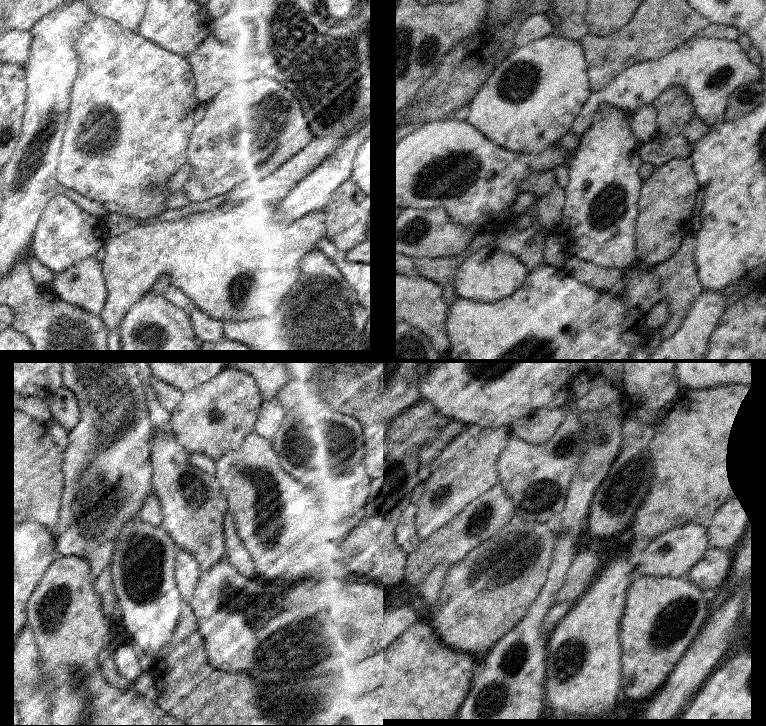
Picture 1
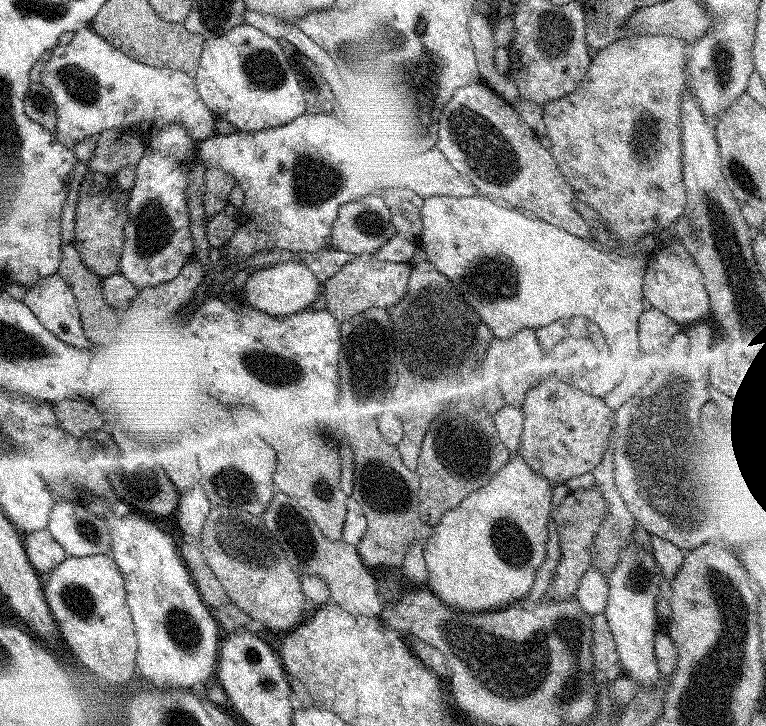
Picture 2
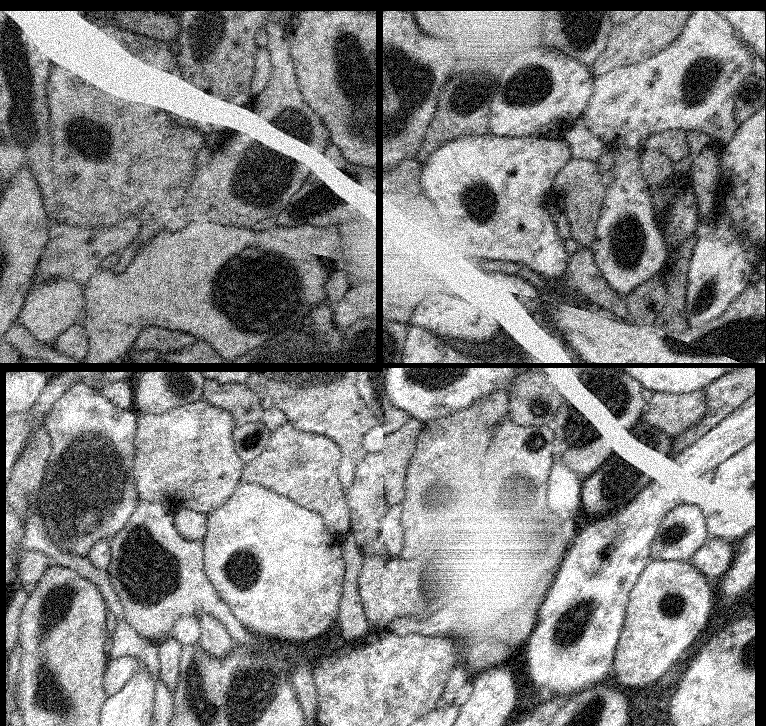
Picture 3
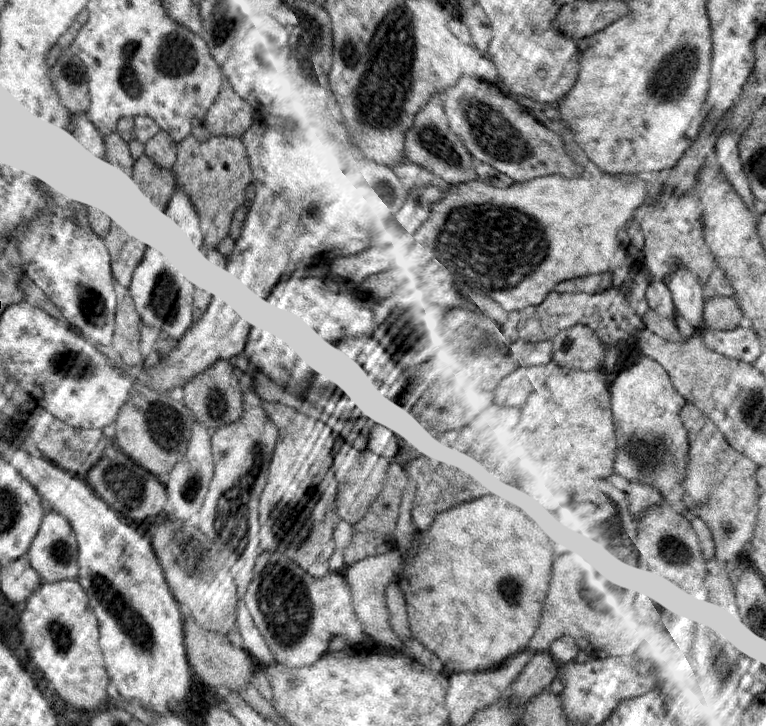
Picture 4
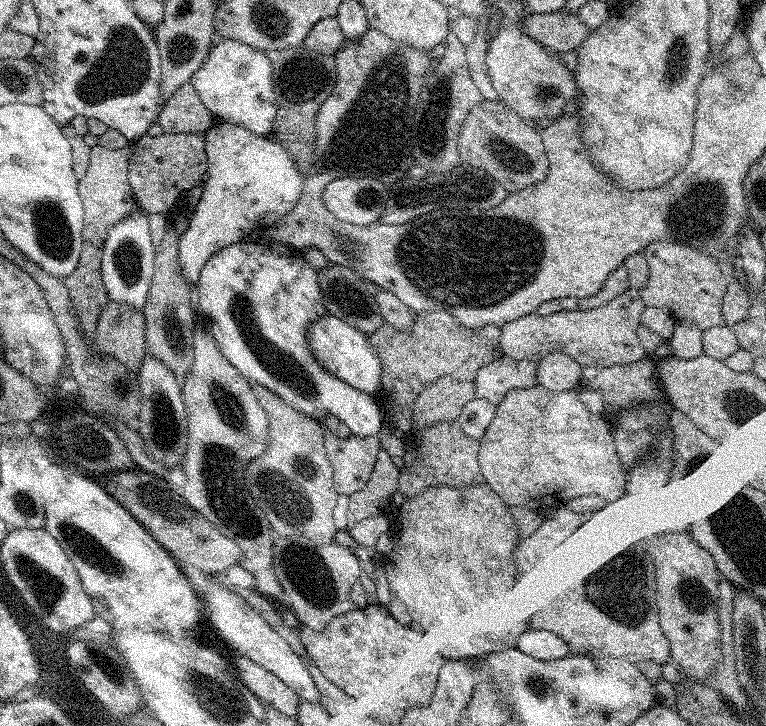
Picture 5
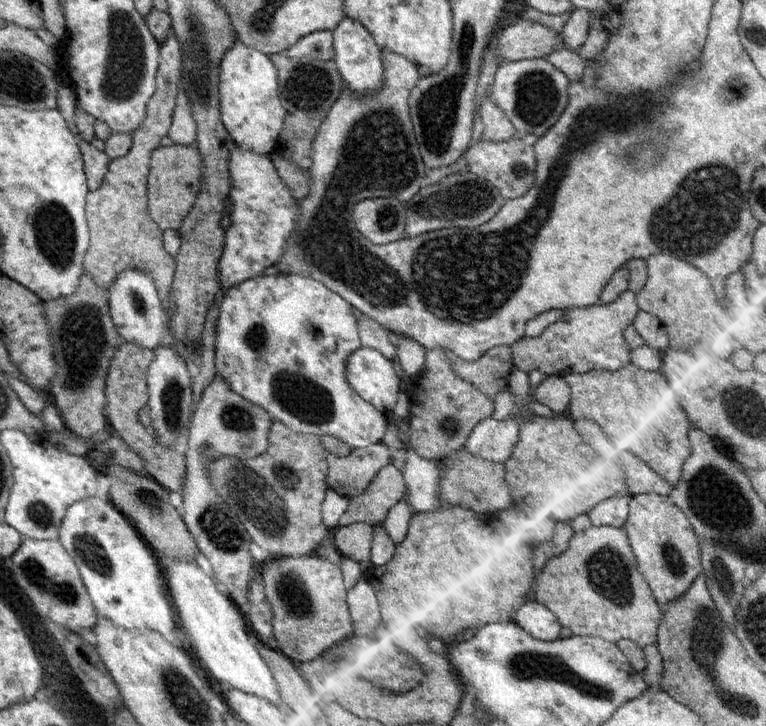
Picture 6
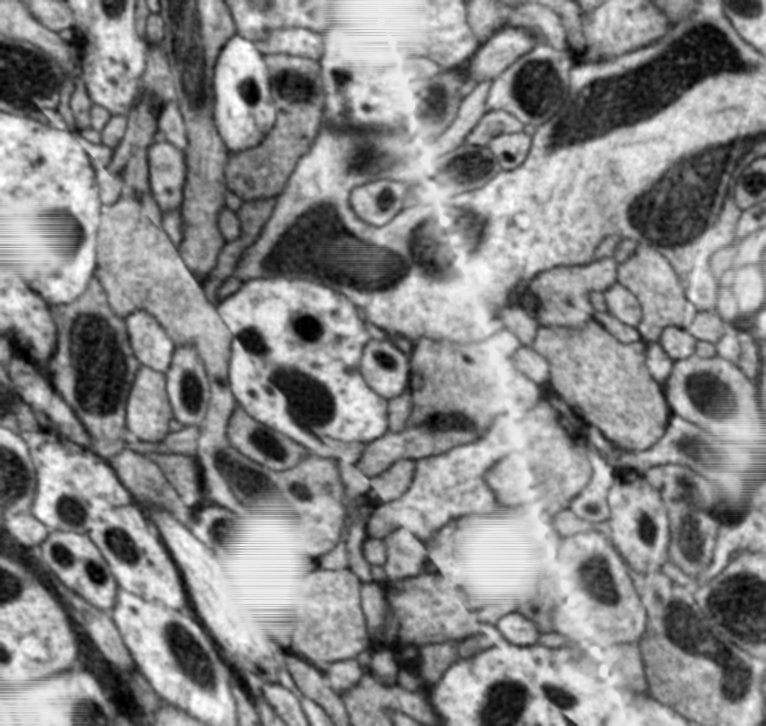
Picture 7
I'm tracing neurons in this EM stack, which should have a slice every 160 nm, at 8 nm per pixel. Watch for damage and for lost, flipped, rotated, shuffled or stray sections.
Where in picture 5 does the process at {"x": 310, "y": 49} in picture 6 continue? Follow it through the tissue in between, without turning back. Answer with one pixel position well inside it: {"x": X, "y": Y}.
{"x": 326, "y": 38}

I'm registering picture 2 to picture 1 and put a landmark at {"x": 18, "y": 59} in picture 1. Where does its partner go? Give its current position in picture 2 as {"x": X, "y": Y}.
{"x": 718, "y": 78}

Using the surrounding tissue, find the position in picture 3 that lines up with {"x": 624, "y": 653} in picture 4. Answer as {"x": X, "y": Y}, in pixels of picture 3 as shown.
{"x": 137, "y": 648}

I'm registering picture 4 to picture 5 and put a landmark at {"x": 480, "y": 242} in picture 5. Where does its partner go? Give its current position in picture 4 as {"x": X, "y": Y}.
{"x": 497, "y": 228}

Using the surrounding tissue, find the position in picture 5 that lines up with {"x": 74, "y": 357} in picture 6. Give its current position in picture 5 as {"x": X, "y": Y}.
{"x": 64, "y": 333}

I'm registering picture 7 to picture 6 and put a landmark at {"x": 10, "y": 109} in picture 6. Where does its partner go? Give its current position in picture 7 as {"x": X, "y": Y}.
{"x": 30, "y": 125}

